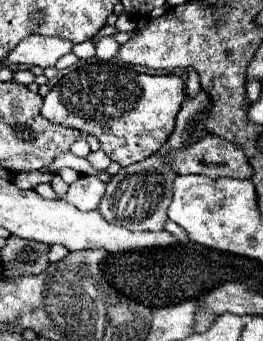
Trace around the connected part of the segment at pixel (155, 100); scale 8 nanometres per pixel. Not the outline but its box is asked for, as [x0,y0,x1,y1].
[41,63,185,167]

